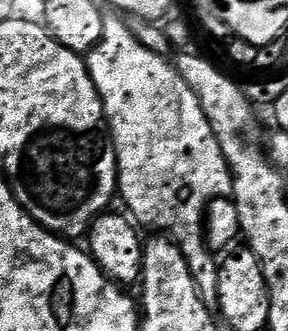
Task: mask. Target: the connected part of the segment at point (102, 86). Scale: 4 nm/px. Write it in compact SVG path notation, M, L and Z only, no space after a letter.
M104 16L101 39L85 57L89 75L103 100L103 112L109 126L111 142L115 145L119 168L117 193L121 201L123 197L124 203L127 204L126 212L140 226L148 225L151 231L170 237L179 246L179 250L185 255L185 263L189 263L191 278L197 283L201 303L205 303L208 311L215 315L219 312L217 283L220 262L207 243L205 218L212 201L219 197L232 196L231 168L189 83L181 79L168 58L154 54L148 47L143 46L133 35L130 24L122 16L119 17Z

